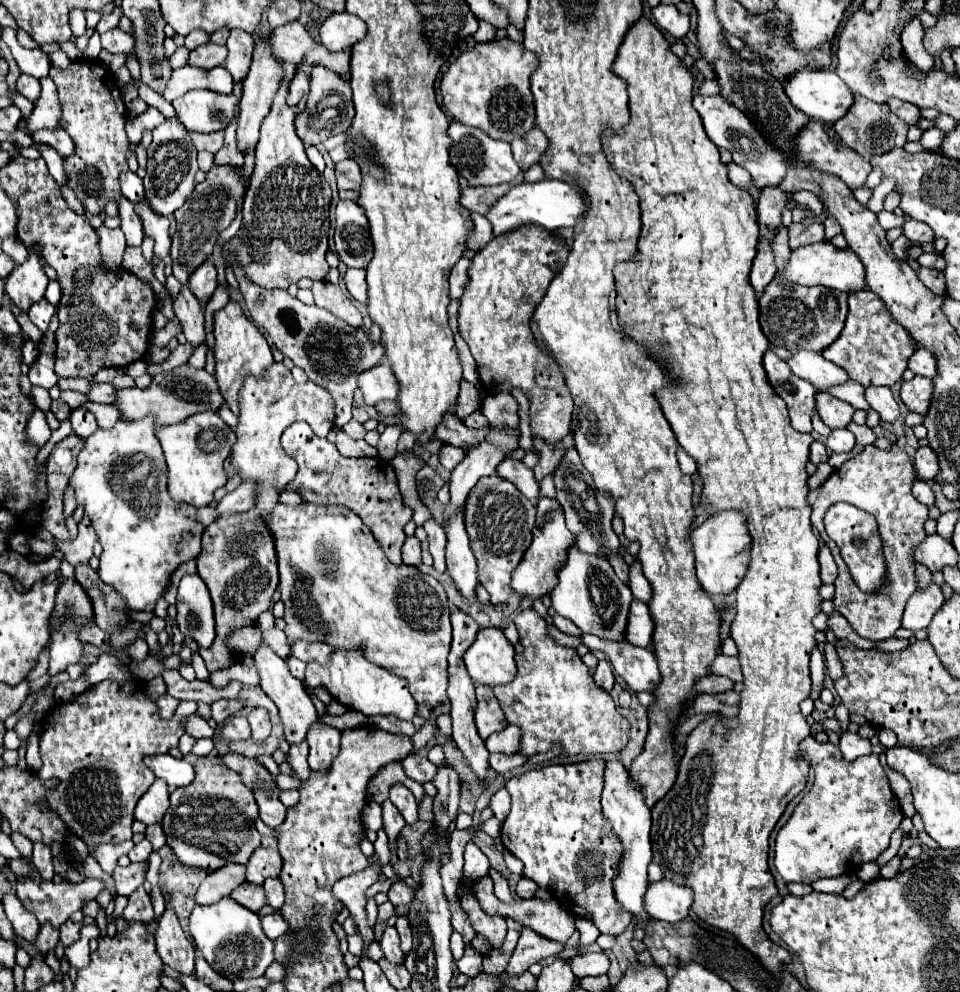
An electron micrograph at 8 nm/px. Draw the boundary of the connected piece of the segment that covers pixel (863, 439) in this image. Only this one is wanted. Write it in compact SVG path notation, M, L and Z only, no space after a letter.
M851 423L847 429L857 437L857 443L861 443L863 447L865 447L865 445L869 445L869 443L873 443L873 441L877 439L877 437L875 437L875 433L873 433L873 429L869 429L867 425Z

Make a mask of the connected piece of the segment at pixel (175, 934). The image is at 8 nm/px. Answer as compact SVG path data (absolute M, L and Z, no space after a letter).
M165 909L157 927L157 953L161 961L181 975L193 975L195 971L195 945L187 939L173 909Z

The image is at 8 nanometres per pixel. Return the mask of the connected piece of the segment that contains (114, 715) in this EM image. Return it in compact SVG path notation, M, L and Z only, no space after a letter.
M103 681L93 687L89 687L85 693L81 693L75 701L69 703L57 703L53 711L43 719L41 729L41 761L43 767L37 771L37 777L41 781L57 779L57 785L47 789L47 803L51 809L63 819L67 829L85 841L85 845L91 849L101 843L123 843L131 841L131 823L135 821L133 811L143 797L143 793L153 785L155 775L143 765L143 757L155 755L155 753L167 753L171 747L177 747L179 737L185 733L181 727L181 721L195 713L197 703L185 701L181 705L181 711L177 709L171 721L163 721L157 713L157 705L145 695L143 681L127 681L127 683L115 683L115 681Z

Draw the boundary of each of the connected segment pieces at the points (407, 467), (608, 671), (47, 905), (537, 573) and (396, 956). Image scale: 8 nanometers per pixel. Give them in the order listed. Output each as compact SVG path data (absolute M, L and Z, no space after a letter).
M401 453L391 459L391 465L393 465L397 481L399 481L403 503L413 509L413 523L423 525L425 519L431 517L431 513L423 505L423 501L417 493L417 471L421 467L421 461L413 453Z
M605 659L599 661L599 665L597 665L595 673L593 673L593 679L595 679L595 683L597 683L599 687L603 687L605 691L611 691L611 689L613 689L615 679L613 679L613 669L611 669L609 661L605 661Z
M23 877L17 881L17 897L23 901L23 905L35 913L35 917L39 919L41 925L51 923L53 929L61 929L61 925L75 913L79 911L87 901L93 901L97 897L97 893L105 889L103 881L97 879L85 879L81 885L69 885L69 883L59 883L55 885L53 881L35 881L31 877Z
M541 497L537 503L537 521L533 527L533 543L527 549L523 561L519 563L519 569L515 569L515 573L513 573L513 581L511 581L513 589L523 595L531 595L531 597L547 595L557 585L557 573L559 573L559 569L563 569L563 565L567 561L567 551L573 545L575 545L575 535L565 525L563 507L559 505L557 499Z
M389 925L385 927L379 945L381 945L387 961L393 961L393 963L401 963L403 961L403 953L399 949L399 935L397 935L395 927L389 927Z

